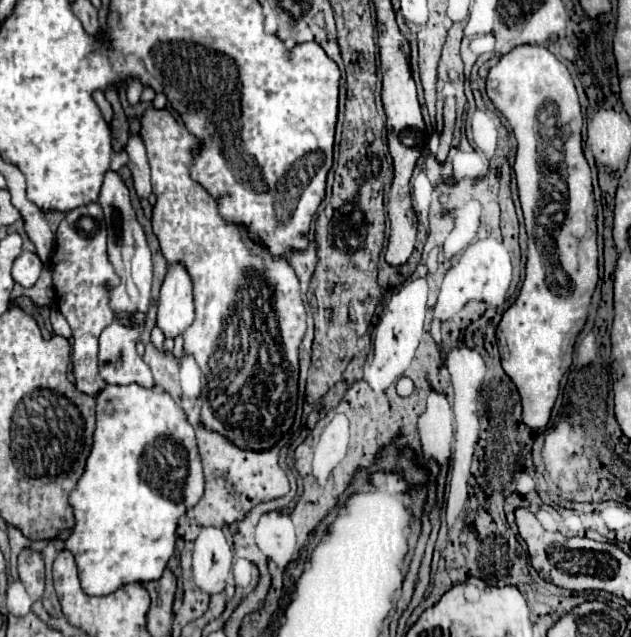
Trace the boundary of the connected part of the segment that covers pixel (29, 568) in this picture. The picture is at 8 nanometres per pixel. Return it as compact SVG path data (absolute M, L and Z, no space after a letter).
M22 549L18 555L18 573L32 601L36 601L44 591L44 559L42 553L34 549Z

